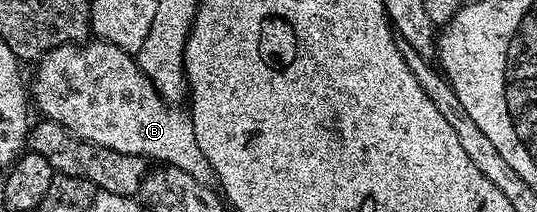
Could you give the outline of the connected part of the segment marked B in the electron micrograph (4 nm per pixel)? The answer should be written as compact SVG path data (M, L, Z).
M89 39L83 44L64 44L61 48L50 50L35 65L36 77L30 80L30 96L34 108L43 119L61 124L77 140L86 140L100 148L109 148L122 154L142 156L152 162L178 170L186 170L198 178L198 182L209 186L217 183L216 171L210 166L206 154L198 150L194 138L194 126L191 115L180 106L173 106L165 100L150 82L147 74L136 63L131 52L122 50L105 40Z

